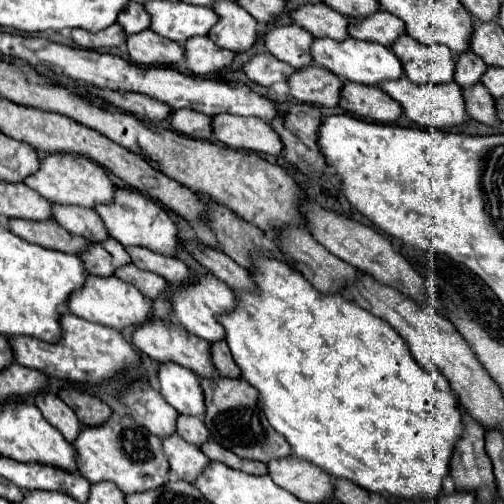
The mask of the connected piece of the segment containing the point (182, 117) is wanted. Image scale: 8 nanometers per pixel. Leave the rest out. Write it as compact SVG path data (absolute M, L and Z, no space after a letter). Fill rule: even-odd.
M182 108L172 114L170 122L172 122L172 128L180 134L212 140L212 118L202 112L196 112L192 108Z

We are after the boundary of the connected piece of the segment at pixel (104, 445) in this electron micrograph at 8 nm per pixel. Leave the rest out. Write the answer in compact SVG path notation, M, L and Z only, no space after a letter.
M110 416L104 424L98 426L82 426L80 434L74 440L76 450L76 466L78 472L92 484L110 480L124 494L144 492L150 488L158 488L168 482L168 460L162 452L162 440L150 434L146 428L132 424L132 416L114 418Z

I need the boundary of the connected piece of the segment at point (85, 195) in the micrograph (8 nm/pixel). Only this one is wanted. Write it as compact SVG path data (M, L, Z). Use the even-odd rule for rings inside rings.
M50 154L42 158L40 168L34 174L26 176L24 184L36 190L40 196L44 196L50 202L74 204L74 206L84 206L84 208L94 208L96 204L110 202L114 196L114 184L106 176L104 168L78 154Z

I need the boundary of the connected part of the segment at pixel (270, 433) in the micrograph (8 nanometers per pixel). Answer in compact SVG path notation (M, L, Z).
M224 340L210 344L212 364L220 376L202 378L200 386L204 390L204 404L206 404L206 428L210 430L210 438L222 444L224 448L232 450L240 458L270 462L274 458L290 456L290 446L282 434L278 434L266 420L264 412L258 408L258 392L240 378L240 368L234 364L230 348Z

